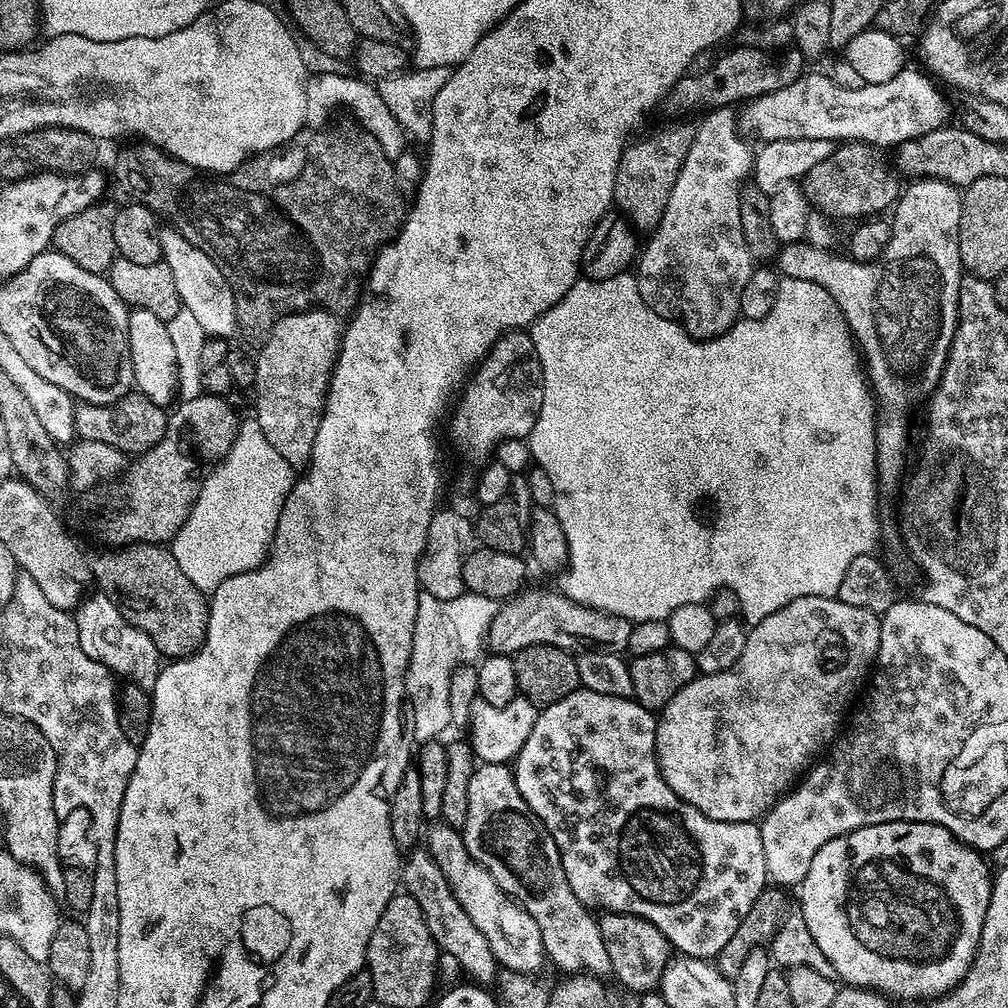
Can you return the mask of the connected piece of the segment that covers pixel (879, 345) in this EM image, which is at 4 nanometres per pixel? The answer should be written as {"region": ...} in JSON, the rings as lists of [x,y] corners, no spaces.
{"region":[[[916,178],[901,191],[890,216],[892,233],[882,258],[873,263],[856,261],[847,254],[835,256],[827,247],[811,242],[786,244],[779,249],[779,271],[787,278],[802,278],[825,288],[830,294],[835,311],[850,329],[863,367],[866,380],[878,401],[876,425],[876,470],[881,477],[896,480],[904,472],[904,455],[908,452],[908,420],[912,407],[936,391],[938,382],[948,366],[948,351],[956,326],[960,323],[960,219],[962,192],[947,180]]]}

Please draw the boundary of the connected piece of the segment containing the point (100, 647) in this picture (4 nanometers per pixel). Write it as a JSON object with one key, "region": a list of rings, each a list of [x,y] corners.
{"region":[[[89,595],[74,612],[74,619],[78,626],[78,642],[82,650],[86,650],[86,654],[99,664],[105,665],[113,677],[120,679],[121,676],[121,681],[151,690],[162,667],[160,652],[154,646],[152,639],[138,626],[129,622],[120,613],[118,606],[110,602],[108,596],[95,595]]]}

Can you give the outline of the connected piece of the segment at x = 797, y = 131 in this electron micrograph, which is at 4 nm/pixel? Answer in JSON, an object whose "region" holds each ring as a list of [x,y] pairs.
{"region":[[[908,68],[894,74],[890,82],[865,83],[861,88],[846,90],[833,82],[831,75],[824,73],[823,76],[820,72],[808,70],[798,82],[790,82],[790,86],[783,90],[774,90],[774,94],[762,94],[747,101],[743,105],[742,124],[760,142],[782,138],[822,138],[892,150],[902,142],[916,140],[922,134],[949,123],[947,98],[935,88],[937,85],[929,75],[920,72]]]}

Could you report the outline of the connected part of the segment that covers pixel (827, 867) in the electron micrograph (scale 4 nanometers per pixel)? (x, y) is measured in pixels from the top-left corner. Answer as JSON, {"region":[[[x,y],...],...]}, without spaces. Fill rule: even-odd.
{"region":[[[886,822],[854,830],[845,836],[834,838],[814,854],[814,862],[810,862],[810,870],[806,870],[806,878],[798,886],[800,904],[798,911],[804,915],[806,926],[818,942],[818,950],[826,954],[826,958],[834,966],[837,977],[845,985],[860,988],[871,988],[884,996],[896,1000],[935,1000],[936,997],[949,992],[958,981],[970,970],[972,959],[976,956],[976,947],[982,934],[982,926],[986,922],[986,906],[990,906],[993,873],[988,873],[988,864],[983,855],[975,848],[960,843],[945,828],[926,822]]]}

